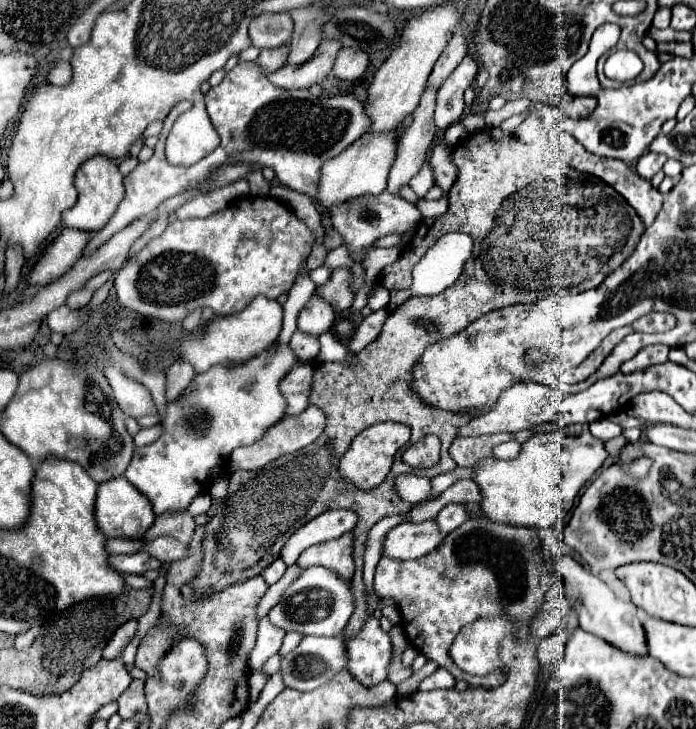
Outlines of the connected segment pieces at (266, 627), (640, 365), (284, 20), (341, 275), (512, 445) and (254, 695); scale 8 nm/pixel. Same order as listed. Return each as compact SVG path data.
M260 619L258 623L258 643L250 655L250 671L261 671L268 657L272 657L274 653L278 653L280 645L282 645L282 637L286 633L282 633L282 629L274 629L274 625L270 625L270 621Z
M650 345L650 347L644 347L632 359L628 359L626 363L622 363L620 371L624 375L628 375L628 373L642 371L642 369L648 369L648 367L658 365L658 363L666 363L668 361L668 349L670 347L666 347L666 345Z
M260 13L250 23L248 35L252 39L252 45L258 49L288 43L292 37L290 13Z
M344 267L334 269L328 283L322 285L322 287L316 287L316 295L320 299L324 299L328 305L332 305L332 309L336 313L342 313L354 301L352 293L348 289L348 283L350 283L350 277L346 277L346 269Z
M508 441L498 447L494 447L494 455L498 459L514 459L520 453L520 443L518 441Z
M252 673L250 675L250 679L248 679L248 697L250 697L250 703L254 703L260 697L266 681L268 681L268 677L262 675L262 673Z

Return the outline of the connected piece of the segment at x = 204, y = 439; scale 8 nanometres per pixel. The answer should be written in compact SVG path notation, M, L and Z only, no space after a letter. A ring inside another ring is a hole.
M274 347L268 349L268 353L262 353L254 357L254 361L248 361L246 365L238 365L232 369L226 367L214 367L202 375L198 381L198 387L188 387L186 393L174 401L168 403L166 419L160 421L164 425L164 435L154 441L152 445L146 445L142 449L134 451L134 457L124 473L124 477L152 503L154 513L164 513L170 509L186 509L190 501L202 491L204 481L208 479L208 473L212 467L224 467L230 453L242 445L252 445L256 439L260 439L268 427L278 423L284 417L286 401L280 397L278 381L298 363L296 355L290 347Z

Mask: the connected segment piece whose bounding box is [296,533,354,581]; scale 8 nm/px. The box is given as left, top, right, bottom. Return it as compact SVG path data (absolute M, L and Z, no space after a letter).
M346 533L346 537L342 537L340 541L328 541L326 545L314 545L314 547L306 549L306 553L302 553L298 557L296 565L302 569L320 565L320 567L334 571L340 579L350 581L352 573L354 573L350 545L352 545L352 533Z

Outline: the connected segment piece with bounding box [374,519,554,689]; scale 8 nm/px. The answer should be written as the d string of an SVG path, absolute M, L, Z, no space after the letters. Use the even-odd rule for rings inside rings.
M468 519L454 529L454 533L446 535L438 549L418 561L382 557L374 575L374 591L380 599L392 599L396 603L408 641L420 647L428 661L444 667L456 681L494 689L506 681L504 673L470 677L468 673L454 669L454 663L448 659L448 647L464 625L490 617L510 617L518 639L526 637L526 623L536 615L548 587L554 583L550 569L546 569L546 563L542 561L542 553L534 549L534 541L538 541L538 537L532 529L500 525L488 519ZM424 621L430 623L426 633L434 633L432 637L436 637L432 643L424 637Z

